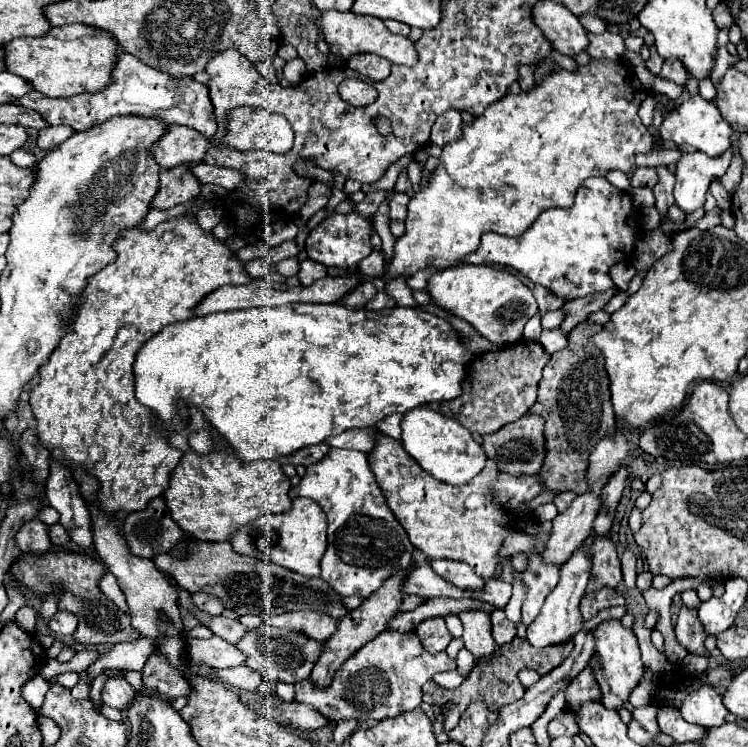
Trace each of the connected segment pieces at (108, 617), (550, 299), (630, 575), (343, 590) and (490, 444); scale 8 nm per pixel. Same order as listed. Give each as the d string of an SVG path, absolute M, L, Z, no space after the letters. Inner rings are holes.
M52 551L52 553L44 553L44 555L22 553L18 557L18 561L12 565L10 575L16 583L32 589L32 593L38 597L52 597L56 593L58 611L70 611L78 619L78 627L72 635L78 643L96 645L96 641L134 641L140 637L140 633L130 625L130 615L122 613L98 589L102 569L104 569L104 565L90 555Z
M520 277L520 279L522 279L522 281L526 283L526 287L534 293L540 315L544 315L546 311L556 311L556 309L562 309L564 301L562 301L562 299L558 299L552 291L548 291L546 287L542 287L542 285L538 285L538 283L528 283L528 279L526 279L526 277Z
M624 551L622 555L622 573L624 573L624 585L634 589L636 587L636 555L632 551Z
M330 449L326 457L306 469L306 475L302 477L300 485L290 491L290 497L308 497L314 499L328 517L328 549L324 557L320 559L320 577L330 583L340 595L350 597L358 595L362 599L370 597L388 577L392 577L398 571L404 571L412 563L412 551L410 539L402 525L396 521L392 511L386 505L386 499L370 471L368 455L360 451L348 451L348 449Z
M524 415L522 419L508 423L506 427L498 429L496 433L482 437L482 449L488 459L498 463L500 471L510 475L534 475L540 471L544 457L546 457L546 439L544 439L544 419L540 415Z

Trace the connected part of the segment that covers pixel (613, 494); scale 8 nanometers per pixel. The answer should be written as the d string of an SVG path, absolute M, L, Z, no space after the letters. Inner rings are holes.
M620 469L614 477L610 477L610 481L606 483L604 487L604 493L600 497L602 505L606 505L608 509L616 509L620 497L622 497L622 491L624 491L624 485L626 485L626 469Z

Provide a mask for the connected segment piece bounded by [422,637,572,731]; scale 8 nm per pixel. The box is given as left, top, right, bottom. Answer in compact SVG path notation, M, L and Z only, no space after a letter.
M514 637L510 643L506 643L506 645L502 645L498 649L498 657L494 661L480 663L478 667L474 667L472 673L468 675L466 683L462 683L462 687L458 687L458 689L438 689L438 685L432 685L432 681L428 681L426 687L422 687L424 701L426 703L436 703L436 705L442 707L444 731L450 731L456 725L456 719L464 713L464 709L466 709L468 703L482 701L490 709L498 711L502 705L514 703L514 701L522 699L524 687L518 681L518 671L520 669L534 669L540 675L546 675L548 671L552 671L554 667L558 667L570 655L570 651L572 651L572 643L552 645L552 647L546 647L546 649L532 649L526 639Z

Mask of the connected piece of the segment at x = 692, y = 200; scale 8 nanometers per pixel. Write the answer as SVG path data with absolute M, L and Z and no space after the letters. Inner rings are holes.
M729 148L720 157L708 157L702 155L702 151L692 151L692 153L684 153L678 159L674 171L676 177L674 199L682 211L692 213L704 205L710 179L725 174L730 165L732 150Z

